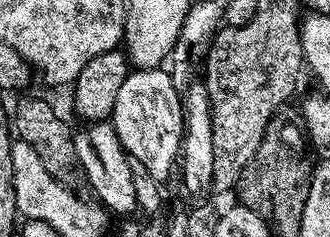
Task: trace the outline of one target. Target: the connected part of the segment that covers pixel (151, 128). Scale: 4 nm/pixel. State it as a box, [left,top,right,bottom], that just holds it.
[111,69,185,181]

